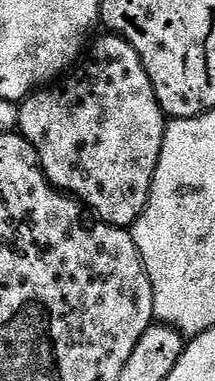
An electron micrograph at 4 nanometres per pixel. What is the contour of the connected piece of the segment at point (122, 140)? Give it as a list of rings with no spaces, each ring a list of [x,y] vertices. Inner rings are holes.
[[[107,33],[105,37],[106,38],[100,39],[94,47],[91,45],[89,49],[85,51],[84,57],[81,59],[77,69],[67,73],[61,80],[55,81],[45,88],[35,90],[29,98],[25,99],[25,101],[17,107],[17,110],[19,109],[19,127],[17,126],[17,129],[20,131],[22,137],[28,140],[28,144],[32,144],[32,148],[36,152],[36,156],[42,165],[42,171],[45,172],[46,179],[50,181],[52,185],[58,187],[59,190],[65,192],[67,195],[73,196],[83,207],[91,206],[91,208],[102,217],[99,219],[101,219],[105,225],[130,228],[133,227],[135,220],[142,215],[142,209],[146,207],[146,202],[150,199],[150,189],[154,183],[156,164],[160,160],[160,148],[162,147],[164,136],[166,135],[168,119],[166,115],[162,113],[160,104],[156,100],[156,92],[152,88],[152,80],[140,60],[136,48],[132,48],[132,44],[128,44],[116,34]]]

